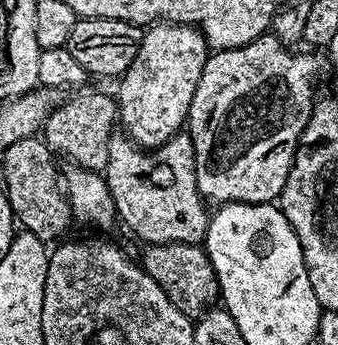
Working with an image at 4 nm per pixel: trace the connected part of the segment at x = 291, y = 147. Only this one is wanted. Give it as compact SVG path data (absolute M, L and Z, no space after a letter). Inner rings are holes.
M263 35L244 47L219 49L207 56L188 118L188 132L196 155L196 187L203 202L214 207L231 205L234 201L264 205L277 202L284 191L300 135L314 109L316 92L310 86L310 77L322 69L317 52L298 52L302 51L295 51L279 37Z

